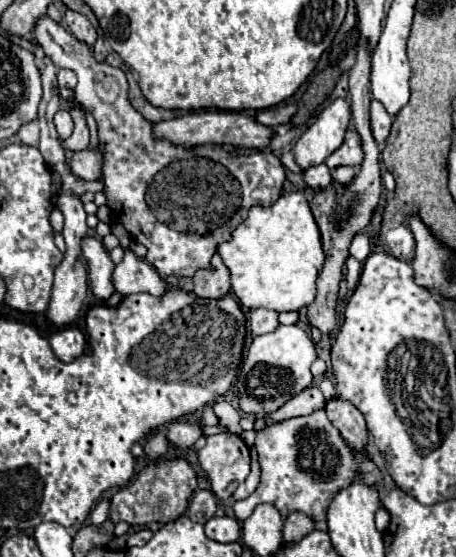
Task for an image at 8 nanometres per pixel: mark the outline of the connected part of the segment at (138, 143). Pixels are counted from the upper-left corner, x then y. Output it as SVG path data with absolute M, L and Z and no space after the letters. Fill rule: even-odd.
M41 18L35 26L35 36L45 54L53 60L59 68L69 68L77 74L79 82L75 88L75 98L79 104L91 112L91 116L97 120L99 128L99 142L103 144L105 164L103 164L103 182L105 182L105 196L109 200L109 208L113 210L115 218L125 226L125 230L135 238L135 242L141 242L149 254L145 260L155 266L155 270L165 276L189 276L193 278L197 270L211 266L211 256L217 252L217 246L231 238L231 232L237 228L239 222L247 218L249 208L255 204L253 192L257 188L271 188L273 198L277 200L285 182L285 168L279 162L277 156L271 152L251 152L241 156L231 156L221 146L215 144L203 144L203 146L179 146L171 144L169 140L155 140L153 138L153 122L145 120L129 102L129 84L121 68L109 66L105 62L97 62L85 42L79 42L69 30L65 30L61 24L53 22L51 18ZM99 76L115 76L119 82L119 96L115 102L103 102L97 92L95 84ZM233 182L239 184L239 192L231 192Z

